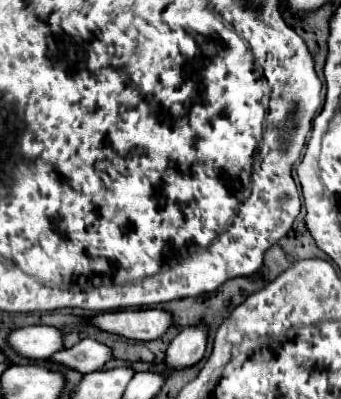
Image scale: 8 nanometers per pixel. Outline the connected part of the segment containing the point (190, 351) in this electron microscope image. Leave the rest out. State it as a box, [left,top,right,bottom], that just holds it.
[165,325,207,371]

